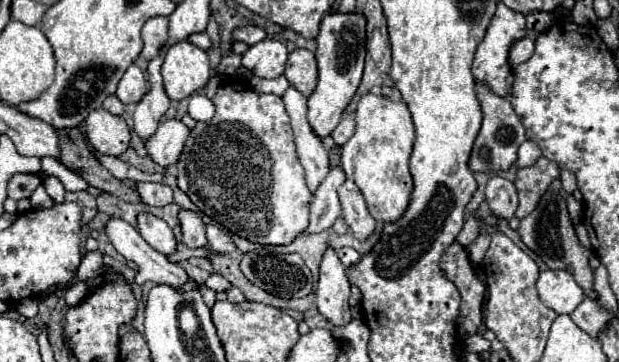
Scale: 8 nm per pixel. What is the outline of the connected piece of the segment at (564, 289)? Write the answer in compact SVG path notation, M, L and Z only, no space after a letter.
M545 270L537 280L541 302L557 314L571 314L585 298L583 288L567 270Z

